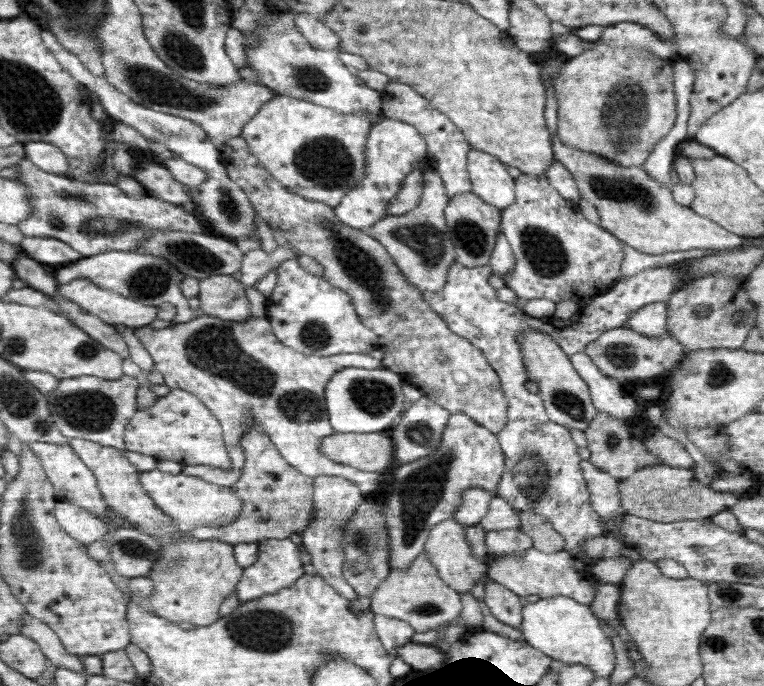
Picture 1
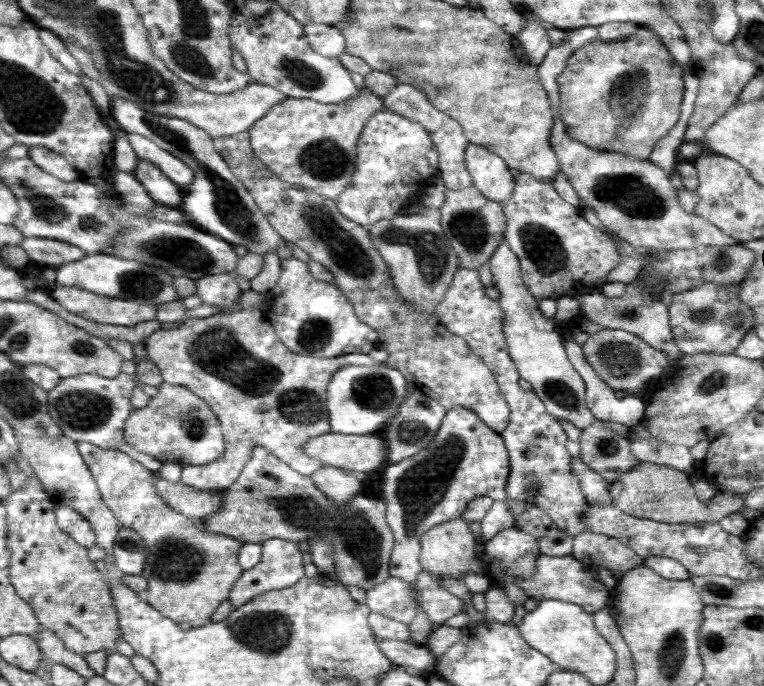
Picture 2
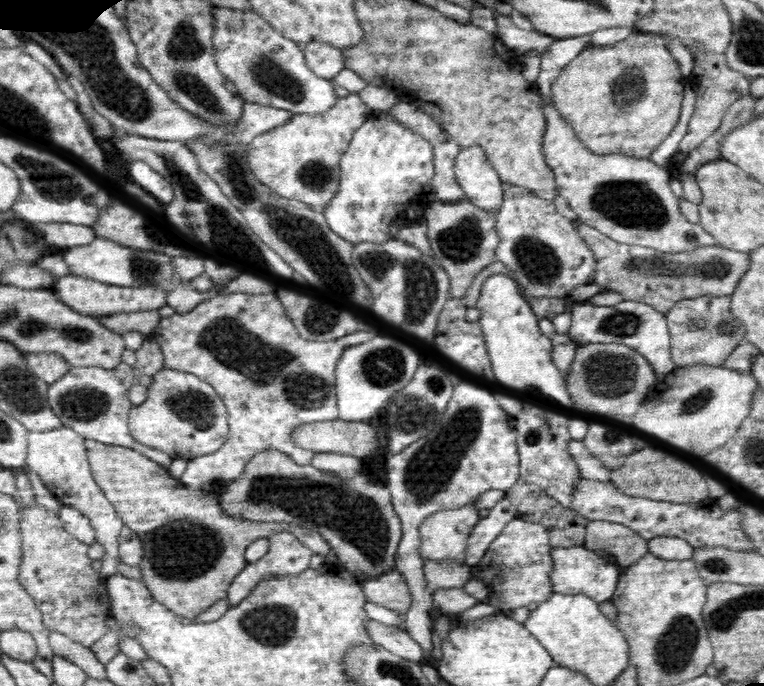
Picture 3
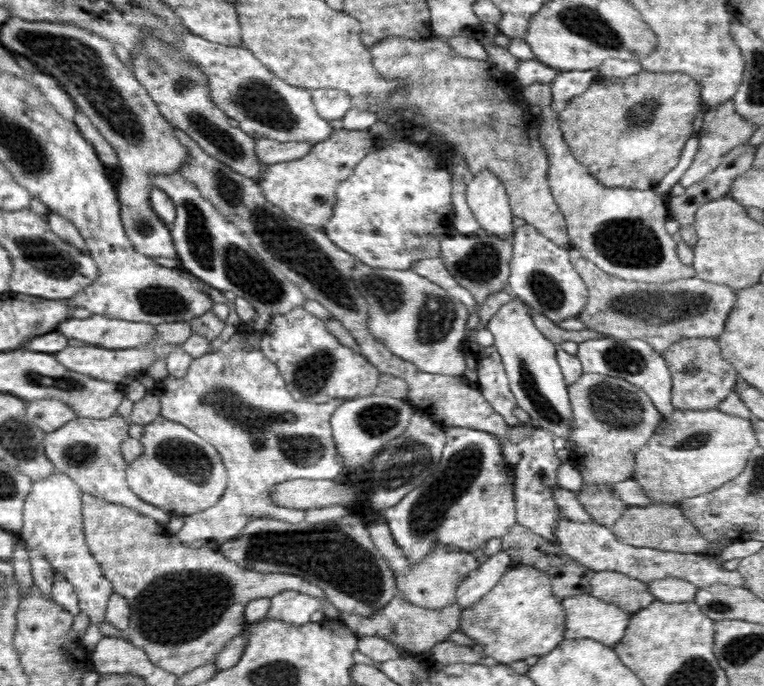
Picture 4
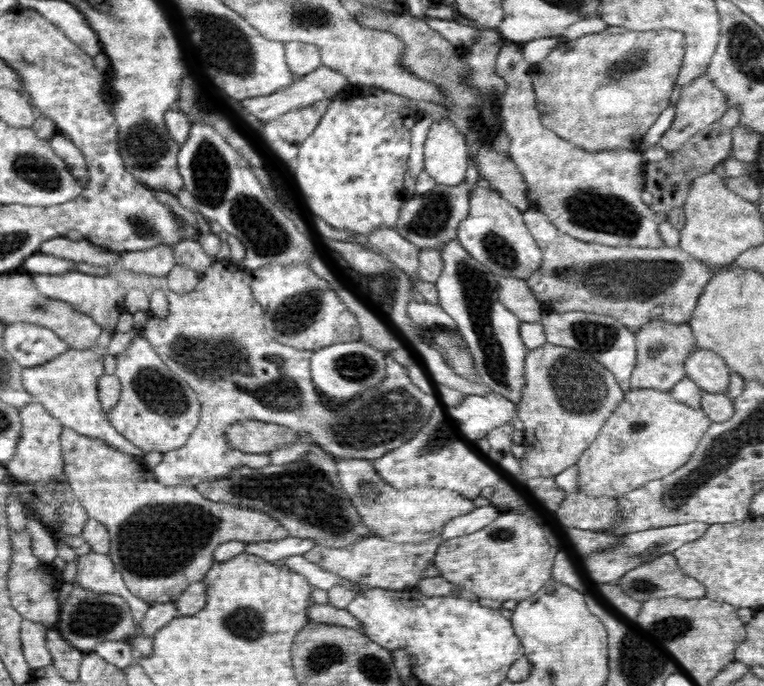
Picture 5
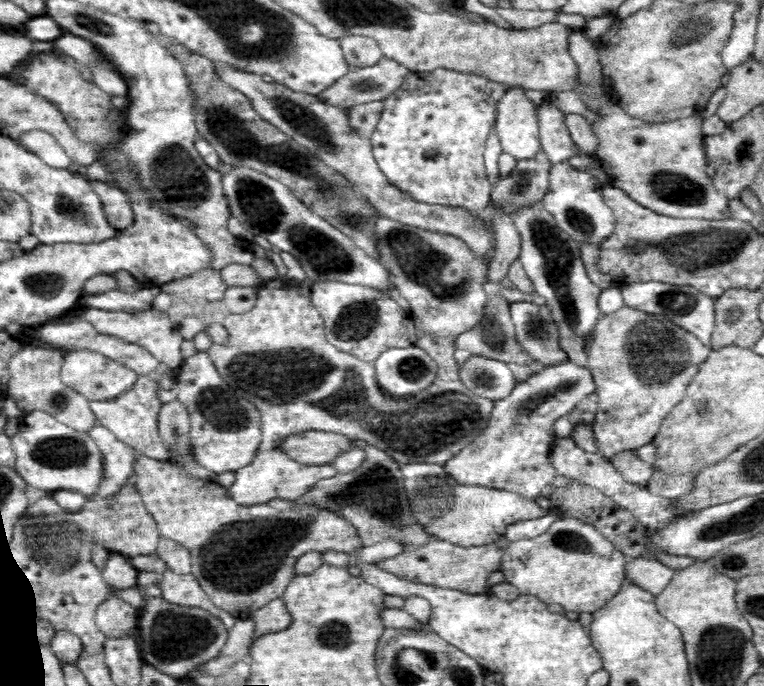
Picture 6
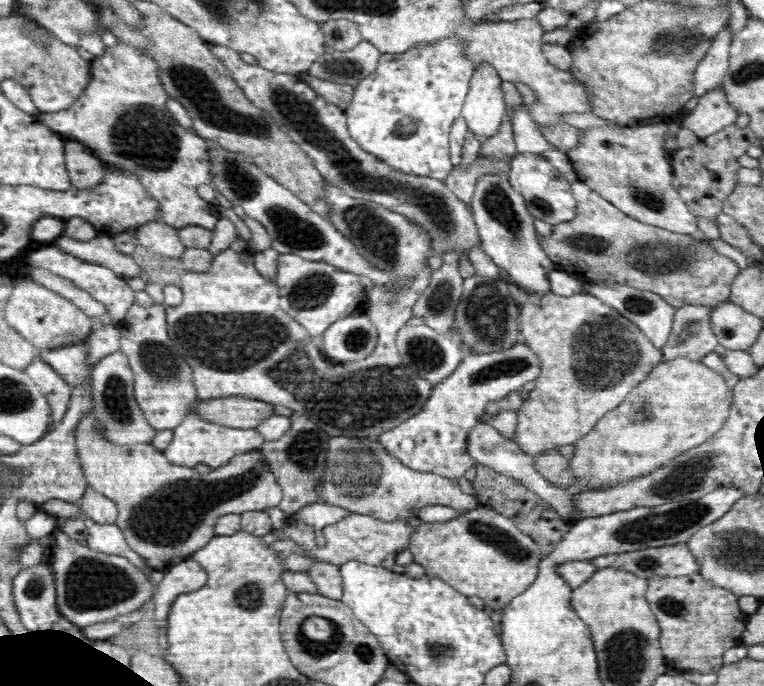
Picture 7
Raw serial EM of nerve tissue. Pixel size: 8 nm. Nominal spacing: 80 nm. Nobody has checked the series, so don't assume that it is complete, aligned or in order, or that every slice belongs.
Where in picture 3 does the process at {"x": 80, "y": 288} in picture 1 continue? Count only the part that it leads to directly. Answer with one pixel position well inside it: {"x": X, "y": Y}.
{"x": 92, "y": 298}

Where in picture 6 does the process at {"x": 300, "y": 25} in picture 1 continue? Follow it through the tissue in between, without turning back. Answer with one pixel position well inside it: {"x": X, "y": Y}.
{"x": 359, "y": 52}

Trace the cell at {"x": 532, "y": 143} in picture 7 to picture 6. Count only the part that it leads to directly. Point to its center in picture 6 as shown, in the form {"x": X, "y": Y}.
{"x": 555, "y": 141}

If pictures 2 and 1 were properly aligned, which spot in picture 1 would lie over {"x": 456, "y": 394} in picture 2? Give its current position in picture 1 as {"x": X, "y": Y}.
{"x": 456, "y": 394}

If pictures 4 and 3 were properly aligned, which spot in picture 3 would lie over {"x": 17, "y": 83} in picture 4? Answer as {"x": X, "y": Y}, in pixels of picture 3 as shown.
{"x": 18, "y": 64}

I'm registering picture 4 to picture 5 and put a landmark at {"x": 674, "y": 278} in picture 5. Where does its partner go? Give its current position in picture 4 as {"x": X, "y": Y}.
{"x": 696, "y": 306}

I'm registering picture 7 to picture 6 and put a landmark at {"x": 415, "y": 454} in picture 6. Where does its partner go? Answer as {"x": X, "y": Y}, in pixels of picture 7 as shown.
{"x": 347, "y": 426}

